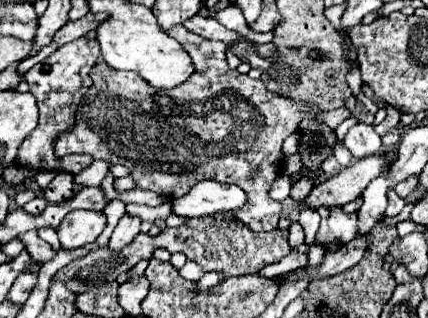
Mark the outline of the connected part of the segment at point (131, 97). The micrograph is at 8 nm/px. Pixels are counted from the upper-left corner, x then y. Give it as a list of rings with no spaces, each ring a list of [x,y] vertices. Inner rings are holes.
[[[173,25],[169,29],[169,35],[177,39],[185,51],[189,51],[195,73],[191,79],[175,89],[153,89],[147,85],[145,79],[141,79],[133,71],[115,71],[105,61],[93,65],[91,69],[91,81],[89,93],[81,103],[77,105],[77,115],[73,117],[75,123],[65,135],[57,137],[57,143],[53,143],[55,155],[65,157],[69,153],[85,153],[93,159],[103,159],[107,163],[121,163],[131,169],[131,175],[137,181],[137,187],[151,189],[163,197],[177,199],[185,195],[197,181],[213,179],[219,183],[233,183],[241,187],[247,193],[245,207],[235,211],[235,217],[245,223],[251,231],[273,231],[277,229],[277,221],[283,211],[283,203],[273,201],[269,197],[269,189],[273,181],[281,175],[285,155],[281,151],[283,141],[301,127],[301,121],[313,111],[313,105],[299,103],[295,99],[275,95],[269,91],[261,79],[251,79],[247,75],[241,75],[239,71],[229,69],[225,51],[227,45],[221,41],[203,39],[191,31],[187,31],[183,25]],[[251,171],[257,171],[255,177],[251,177]]]

